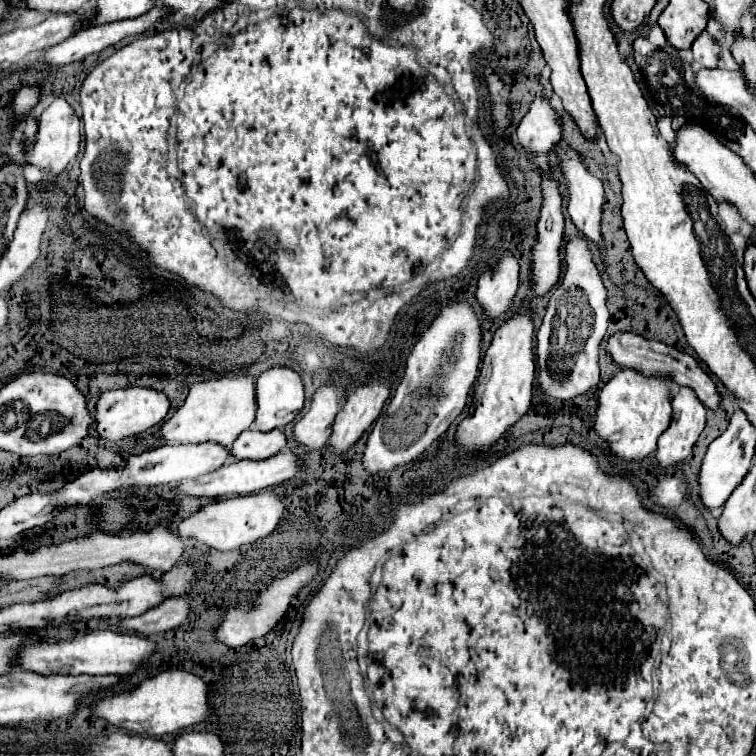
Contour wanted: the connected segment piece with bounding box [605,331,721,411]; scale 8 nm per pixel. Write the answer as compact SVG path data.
M617 331L617 333L613 333L605 341L605 351L621 367L631 367L631 369L637 369L637 371L641 371L645 375L665 375L665 377L671 377L677 385L693 387L693 391L697 393L697 397L701 399L701 403L707 409L711 409L711 411L719 411L721 409L721 395L715 389L713 379L699 367L699 363L691 355L681 353L675 347L659 343L659 341L647 341L641 335L631 333L631 331Z

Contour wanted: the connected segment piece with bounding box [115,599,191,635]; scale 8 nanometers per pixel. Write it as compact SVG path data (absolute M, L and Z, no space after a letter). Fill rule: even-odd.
M167 599L165 603L149 609L145 615L119 619L115 625L125 631L135 631L141 635L155 635L181 627L191 613L189 599Z

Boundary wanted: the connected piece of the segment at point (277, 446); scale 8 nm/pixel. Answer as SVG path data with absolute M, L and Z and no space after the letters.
M247 429L243 431L231 445L231 455L235 459L267 459L279 453L287 445L287 437L281 429L273 431L257 431Z

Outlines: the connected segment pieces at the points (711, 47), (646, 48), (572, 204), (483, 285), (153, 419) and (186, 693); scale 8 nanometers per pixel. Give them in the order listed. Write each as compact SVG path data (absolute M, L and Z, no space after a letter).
M703 31L691 45L691 53L693 53L693 61L699 63L701 67L717 67L719 63L719 47L717 43L713 43L713 37Z
M639 37L633 41L633 51L635 51L635 61L641 63L649 53L653 53L653 45L645 37Z
M559 141L557 147L553 149L557 161L559 161L559 169L567 181L567 193L569 193L569 203L567 203L567 211L573 219L573 223L577 225L579 233L585 235L589 241L599 243L599 221L601 221L601 205L605 203L603 199L603 183L599 177L591 175L589 169L583 163L583 155L579 151L575 151L567 141Z
M505 253L493 271L485 271L477 283L477 301L485 313L495 319L503 315L517 291L519 263L511 253Z
M125 387L125 389L115 389L115 391L105 391L99 401L97 401L97 411L95 411L95 423L97 431L101 437L109 441L119 441L123 437L131 437L137 433L143 433L157 423L165 419L169 413L171 401L165 393L151 389L151 387Z
M179 669L157 673L155 677L145 679L137 689L99 699L91 707L93 713L105 719L107 723L123 727L129 733L149 735L149 737L177 735L183 729L199 725L211 717L209 685L201 677Z

